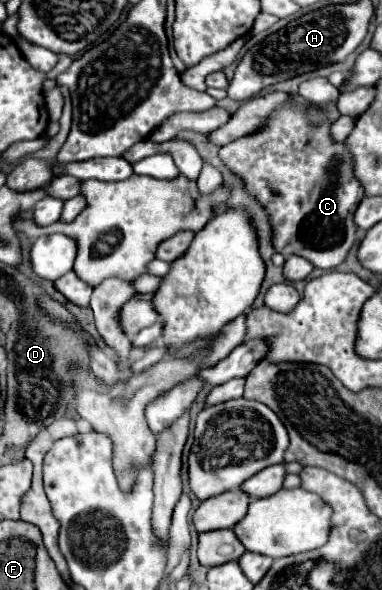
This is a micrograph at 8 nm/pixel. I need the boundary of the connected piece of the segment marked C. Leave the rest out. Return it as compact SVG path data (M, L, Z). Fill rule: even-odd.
M290 93L290 97L288 103L272 111L258 131L224 145L220 159L244 179L250 195L270 211L278 253L308 257L320 269L336 269L356 241L354 213L364 199L364 187L354 175L350 149L330 135L330 125L340 117L336 101L314 105L298 93ZM310 105L326 113L318 125L308 119Z

